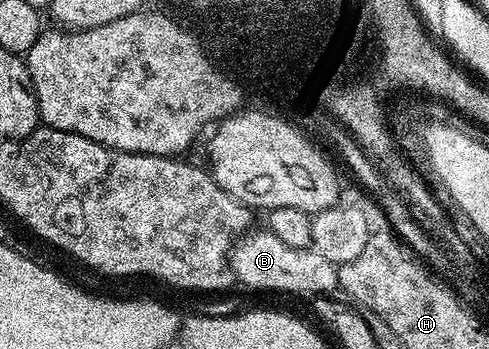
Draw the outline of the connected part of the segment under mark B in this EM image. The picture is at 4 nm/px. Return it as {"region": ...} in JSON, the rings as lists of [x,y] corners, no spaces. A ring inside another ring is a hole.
{"region":[[[267,230],[249,231],[233,243],[230,253],[232,275],[248,288],[265,288],[268,292],[301,292],[312,296],[315,292],[332,294],[336,292],[340,279],[336,273],[337,265],[326,262],[322,254],[313,248],[295,248],[286,246],[282,238]]]}

